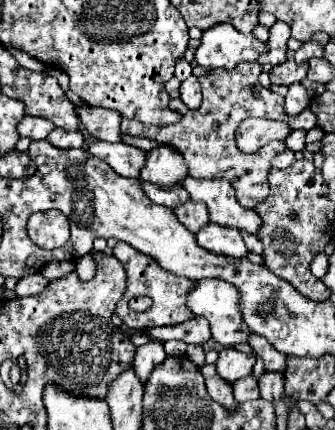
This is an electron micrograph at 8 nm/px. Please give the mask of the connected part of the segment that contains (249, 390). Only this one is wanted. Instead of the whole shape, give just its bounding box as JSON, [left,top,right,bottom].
[232,376,260,402]

